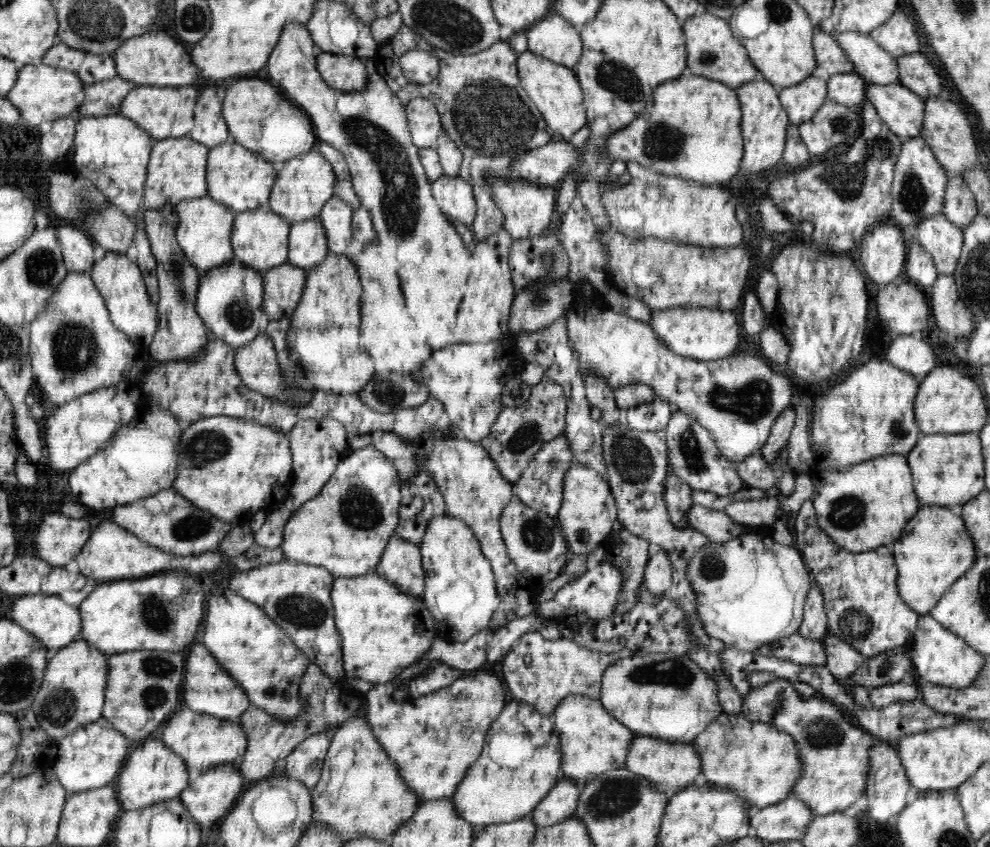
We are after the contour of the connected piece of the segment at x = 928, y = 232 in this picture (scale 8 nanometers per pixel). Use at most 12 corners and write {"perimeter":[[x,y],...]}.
{"perimeter":[[944,214],[922,217],[916,238],[954,275],[963,232]]}

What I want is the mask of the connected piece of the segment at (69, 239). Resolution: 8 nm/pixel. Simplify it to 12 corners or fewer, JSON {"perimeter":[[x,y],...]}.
{"perimeter":[[83,229],[56,231],[68,272],[90,272],[95,244]]}

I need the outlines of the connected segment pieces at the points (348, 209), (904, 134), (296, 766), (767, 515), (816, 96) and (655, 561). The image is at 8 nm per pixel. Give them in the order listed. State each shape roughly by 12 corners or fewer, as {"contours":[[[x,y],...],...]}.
{"contours":[[[334,196],[321,208],[330,254],[353,239],[353,208]],[[901,82],[865,99],[902,140],[920,136],[925,100]],[[336,728],[306,737],[285,759],[308,789],[320,781]],[[774,485],[760,500],[733,500],[725,513],[742,525],[769,527],[779,515]],[[810,75],[778,88],[795,125],[810,120],[828,99],[827,82]],[[651,554],[644,584],[654,596],[672,586],[671,558]]]}

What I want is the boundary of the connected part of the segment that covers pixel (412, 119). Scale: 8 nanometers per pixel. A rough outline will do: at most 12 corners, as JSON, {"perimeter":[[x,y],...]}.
{"perimeter":[[418,97],[405,105],[411,137],[433,148],[444,132],[436,105]]}

